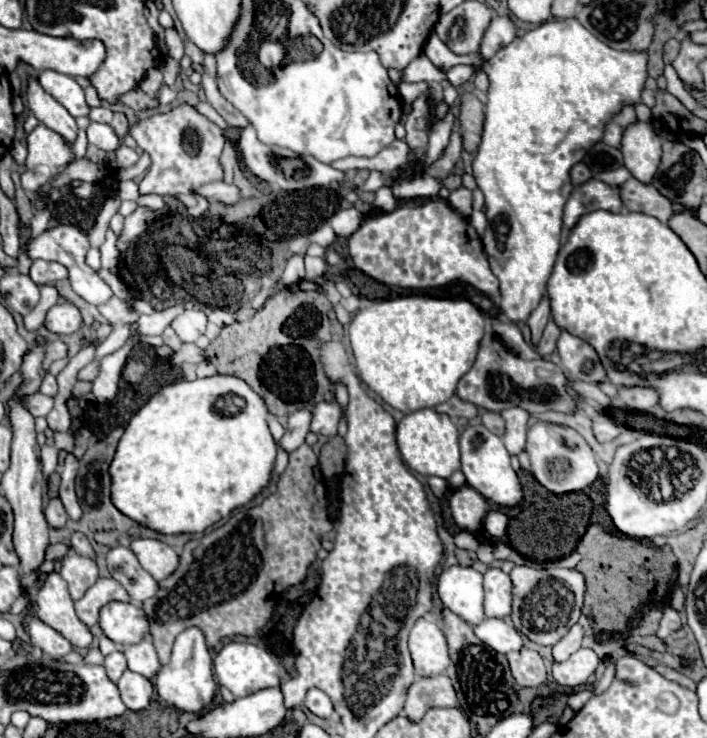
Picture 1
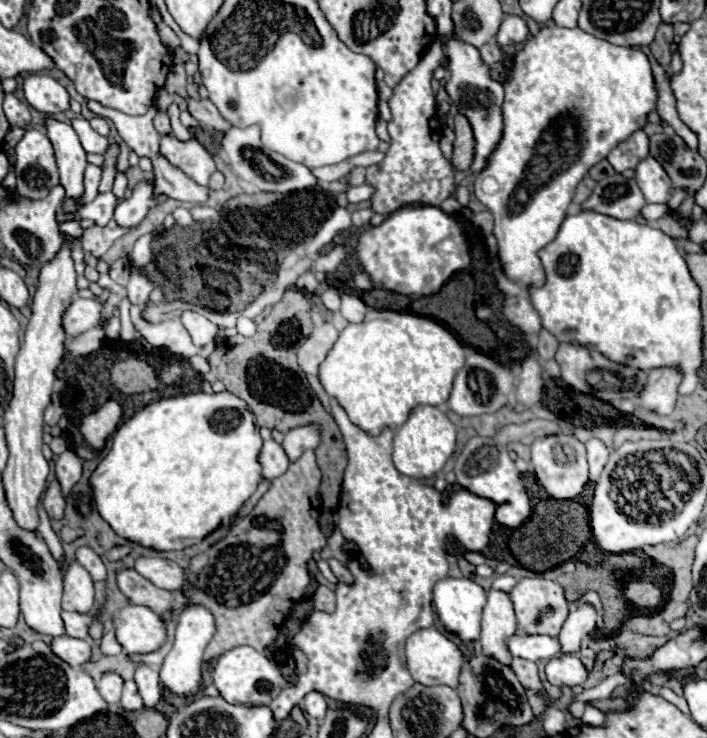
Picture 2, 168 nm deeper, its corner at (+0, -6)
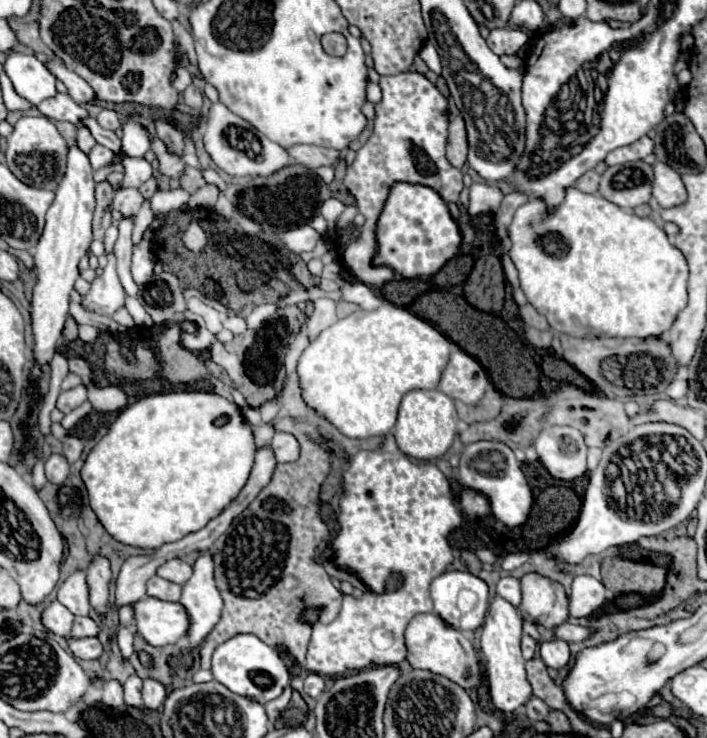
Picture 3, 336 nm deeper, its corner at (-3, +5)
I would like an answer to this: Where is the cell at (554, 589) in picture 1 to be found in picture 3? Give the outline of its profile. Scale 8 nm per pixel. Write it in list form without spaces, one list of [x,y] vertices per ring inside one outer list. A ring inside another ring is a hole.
[[[531,571],[521,577],[521,591],[523,601],[519,613],[525,621],[539,623],[545,629],[553,629],[567,621],[567,595],[561,583]]]

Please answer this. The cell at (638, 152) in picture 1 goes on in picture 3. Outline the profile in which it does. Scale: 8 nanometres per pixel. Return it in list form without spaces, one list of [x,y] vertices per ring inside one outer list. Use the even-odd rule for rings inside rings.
[[[657,161],[653,165],[653,197],[661,207],[675,207],[685,203],[687,193],[681,181],[681,175],[677,171],[673,171],[667,163]]]

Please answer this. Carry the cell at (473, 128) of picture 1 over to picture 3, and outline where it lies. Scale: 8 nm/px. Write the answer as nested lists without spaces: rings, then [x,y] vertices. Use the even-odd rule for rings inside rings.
[[[455,115],[449,121],[447,159],[457,169],[461,169],[467,161],[467,131],[465,131],[465,121],[461,115]]]

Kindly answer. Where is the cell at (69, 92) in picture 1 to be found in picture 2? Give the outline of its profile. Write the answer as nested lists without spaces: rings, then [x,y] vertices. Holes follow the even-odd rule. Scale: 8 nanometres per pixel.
[[[30,74],[22,82],[26,102],[42,114],[70,110],[70,96],[62,84],[46,74]]]

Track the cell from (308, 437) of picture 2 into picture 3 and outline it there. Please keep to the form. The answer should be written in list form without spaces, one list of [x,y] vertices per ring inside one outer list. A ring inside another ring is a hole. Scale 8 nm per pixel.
[[[277,431],[277,433],[275,433],[275,437],[271,439],[271,447],[273,447],[279,463],[297,461],[299,451],[301,451],[299,441],[297,441],[291,433],[283,433],[283,431]]]

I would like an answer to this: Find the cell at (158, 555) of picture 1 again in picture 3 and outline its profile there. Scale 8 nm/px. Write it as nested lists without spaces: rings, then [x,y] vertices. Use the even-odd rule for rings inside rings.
[[[169,559],[169,561],[165,561],[165,565],[161,565],[157,569],[159,577],[163,577],[167,581],[173,581],[177,585],[183,585],[191,577],[191,573],[193,573],[191,565],[185,563],[183,559]]]

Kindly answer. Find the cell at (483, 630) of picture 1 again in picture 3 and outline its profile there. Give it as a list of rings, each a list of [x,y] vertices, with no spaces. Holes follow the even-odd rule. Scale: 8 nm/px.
[[[565,621],[563,625],[557,625],[551,633],[553,633],[555,639],[563,639],[563,641],[571,643],[571,641],[583,641],[583,639],[587,639],[591,635],[591,629],[579,627],[579,625],[573,625],[573,623]]]

